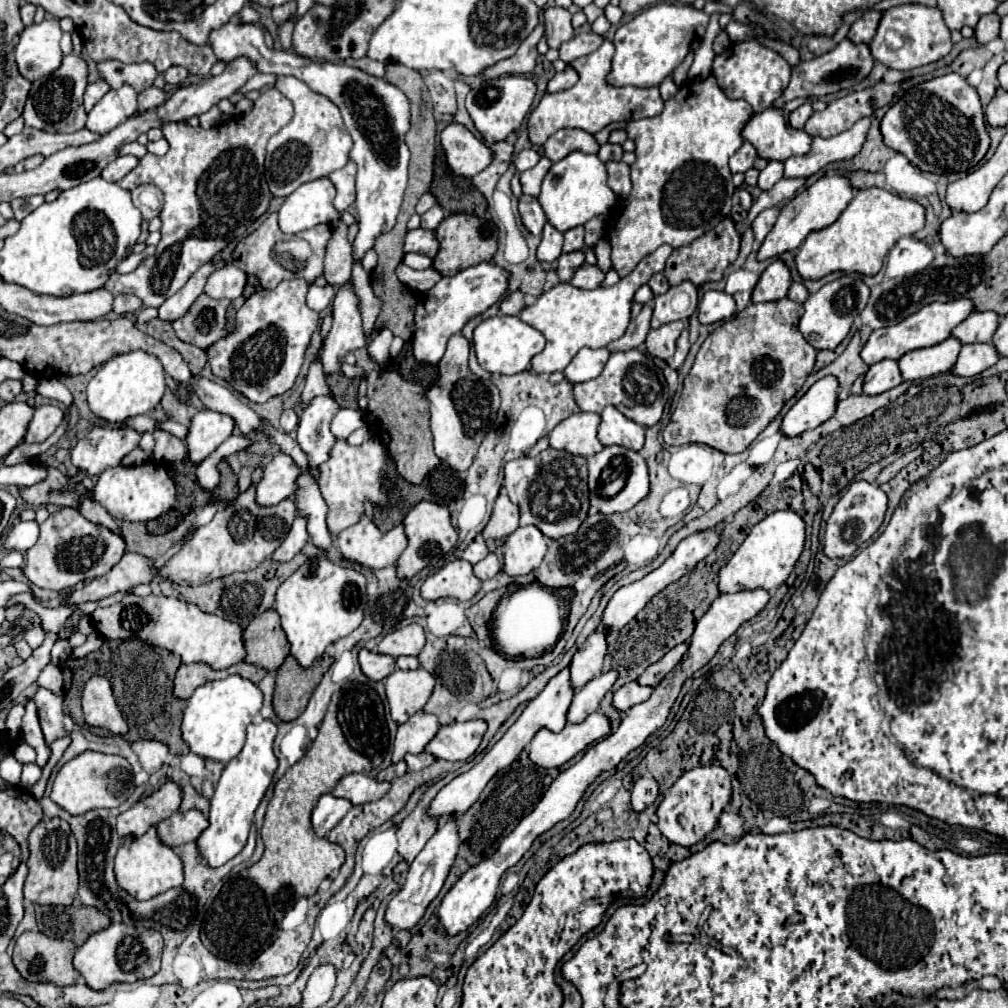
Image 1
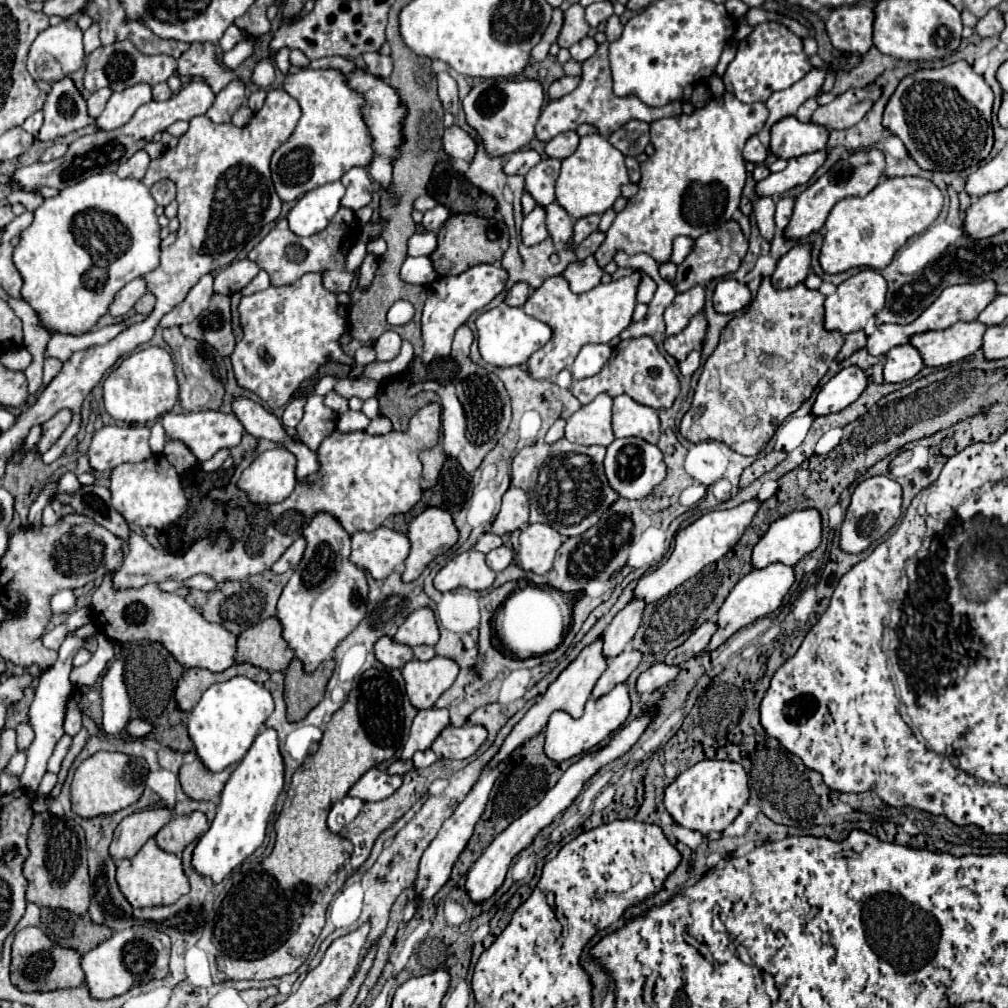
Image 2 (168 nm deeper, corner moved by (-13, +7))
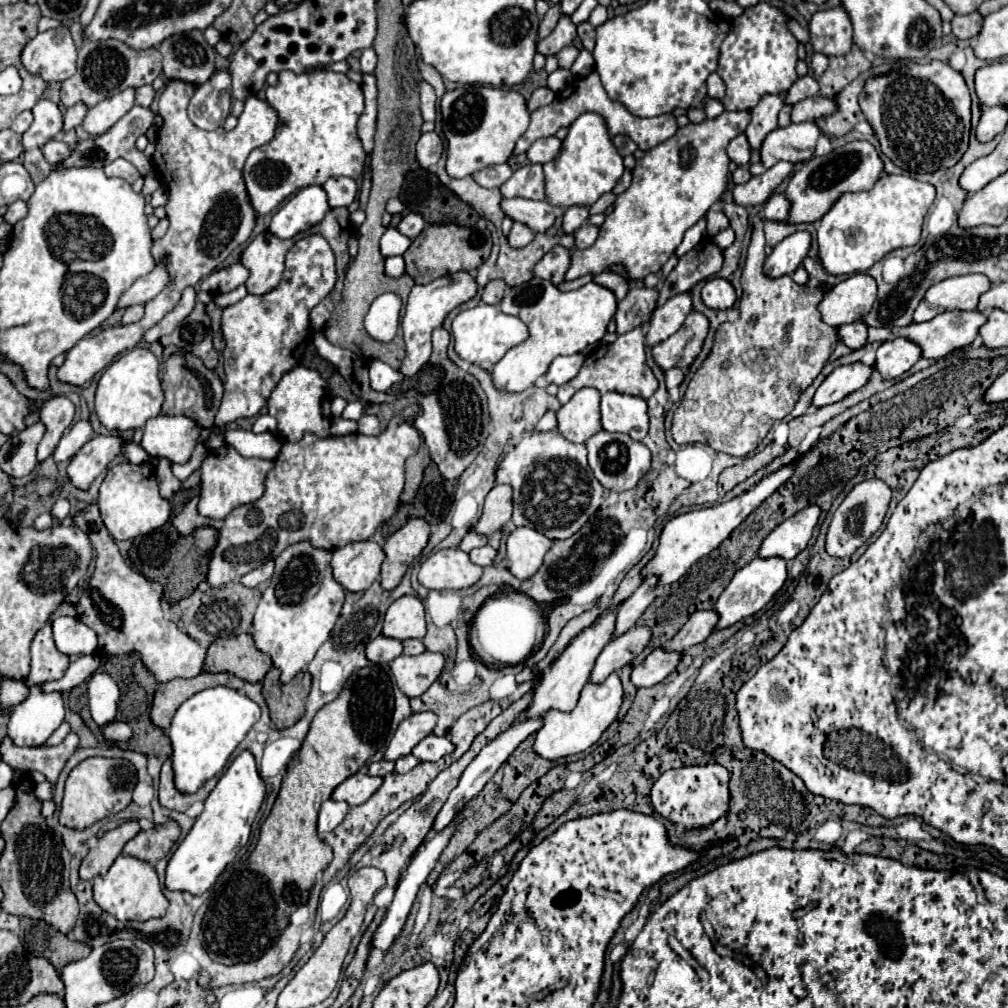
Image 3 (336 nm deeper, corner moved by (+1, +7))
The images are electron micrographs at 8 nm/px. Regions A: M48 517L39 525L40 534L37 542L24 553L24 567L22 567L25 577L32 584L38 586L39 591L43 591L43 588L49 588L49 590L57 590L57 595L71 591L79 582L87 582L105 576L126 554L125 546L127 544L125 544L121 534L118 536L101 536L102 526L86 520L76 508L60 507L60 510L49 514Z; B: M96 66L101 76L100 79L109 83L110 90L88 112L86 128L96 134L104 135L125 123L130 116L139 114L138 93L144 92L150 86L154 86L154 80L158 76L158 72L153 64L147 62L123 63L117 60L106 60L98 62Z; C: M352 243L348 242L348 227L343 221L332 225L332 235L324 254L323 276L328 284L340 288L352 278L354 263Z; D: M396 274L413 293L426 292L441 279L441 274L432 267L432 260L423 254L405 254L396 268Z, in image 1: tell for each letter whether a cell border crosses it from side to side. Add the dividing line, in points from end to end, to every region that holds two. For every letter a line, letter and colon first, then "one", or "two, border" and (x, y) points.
A: one
B: two, border (110, 89), (127, 84), (137, 93)
C: one
D: two, border (402, 262), (415, 269), (431, 267)

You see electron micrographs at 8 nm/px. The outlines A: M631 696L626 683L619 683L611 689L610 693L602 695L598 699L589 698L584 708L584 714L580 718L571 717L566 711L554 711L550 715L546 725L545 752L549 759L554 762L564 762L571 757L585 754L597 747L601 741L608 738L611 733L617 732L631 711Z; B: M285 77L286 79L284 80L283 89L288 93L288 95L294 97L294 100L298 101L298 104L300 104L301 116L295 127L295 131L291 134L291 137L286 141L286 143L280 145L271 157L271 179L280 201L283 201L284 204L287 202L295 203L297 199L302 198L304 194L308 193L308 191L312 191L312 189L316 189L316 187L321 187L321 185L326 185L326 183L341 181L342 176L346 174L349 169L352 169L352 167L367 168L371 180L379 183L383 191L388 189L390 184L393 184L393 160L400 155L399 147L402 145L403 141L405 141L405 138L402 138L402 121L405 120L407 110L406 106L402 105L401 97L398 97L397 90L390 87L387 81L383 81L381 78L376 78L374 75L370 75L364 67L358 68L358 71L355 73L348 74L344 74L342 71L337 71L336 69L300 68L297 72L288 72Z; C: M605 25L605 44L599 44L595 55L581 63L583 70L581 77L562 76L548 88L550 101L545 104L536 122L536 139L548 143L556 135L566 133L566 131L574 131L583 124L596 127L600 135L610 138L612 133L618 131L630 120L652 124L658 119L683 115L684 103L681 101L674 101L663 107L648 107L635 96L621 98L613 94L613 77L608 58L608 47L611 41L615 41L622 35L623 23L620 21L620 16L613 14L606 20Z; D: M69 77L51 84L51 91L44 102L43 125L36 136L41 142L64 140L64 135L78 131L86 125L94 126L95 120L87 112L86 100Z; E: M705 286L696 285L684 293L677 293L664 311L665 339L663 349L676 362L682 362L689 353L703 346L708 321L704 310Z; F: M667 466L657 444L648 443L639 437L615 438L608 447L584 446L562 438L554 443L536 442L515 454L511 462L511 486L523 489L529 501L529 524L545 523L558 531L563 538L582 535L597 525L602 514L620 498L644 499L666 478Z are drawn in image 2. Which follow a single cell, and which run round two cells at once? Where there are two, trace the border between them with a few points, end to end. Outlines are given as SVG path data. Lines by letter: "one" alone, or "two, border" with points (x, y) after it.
A: one
B: two, border (346, 74), (349, 85), (364, 97), (361, 112), (373, 149), (367, 167)
C: two, border (581, 77), (571, 91), (559, 98), (550, 100)
D: one
E: two, border (702, 312), (698, 312), (680, 332), (666, 337)
F: two, border (605, 448), (602, 459), (604, 473), (609, 485), (621, 497)

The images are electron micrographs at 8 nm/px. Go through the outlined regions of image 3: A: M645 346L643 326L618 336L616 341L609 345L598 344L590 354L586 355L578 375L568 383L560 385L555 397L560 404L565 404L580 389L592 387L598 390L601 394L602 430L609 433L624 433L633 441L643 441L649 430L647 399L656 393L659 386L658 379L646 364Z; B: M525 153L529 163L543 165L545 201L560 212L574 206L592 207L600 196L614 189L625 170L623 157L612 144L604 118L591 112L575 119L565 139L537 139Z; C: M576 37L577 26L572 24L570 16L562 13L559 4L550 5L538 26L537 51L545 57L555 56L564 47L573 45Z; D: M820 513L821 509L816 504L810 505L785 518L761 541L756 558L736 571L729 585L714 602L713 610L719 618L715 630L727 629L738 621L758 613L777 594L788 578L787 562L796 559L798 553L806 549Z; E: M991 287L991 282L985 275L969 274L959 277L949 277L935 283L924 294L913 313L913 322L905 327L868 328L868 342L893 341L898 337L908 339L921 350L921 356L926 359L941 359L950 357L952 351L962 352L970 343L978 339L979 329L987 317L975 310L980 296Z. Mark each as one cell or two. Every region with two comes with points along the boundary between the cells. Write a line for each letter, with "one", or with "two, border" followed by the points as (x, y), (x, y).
A: two, border (601, 395), (608, 391), (615, 391), (641, 396), (646, 400)
B: two, border (562, 140), (559, 152), (543, 166)
C: two, border (562, 13), (553, 29), (538, 41)
D: two, border (757, 556), (761, 558), (779, 556), (786, 562)
E: two, border (974, 310), (945, 310), (928, 320), (912, 322)

